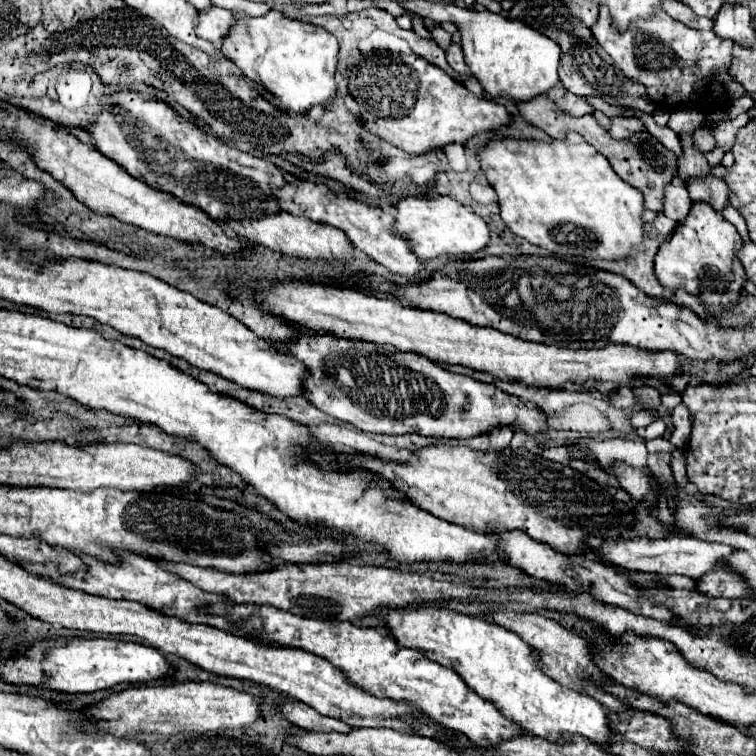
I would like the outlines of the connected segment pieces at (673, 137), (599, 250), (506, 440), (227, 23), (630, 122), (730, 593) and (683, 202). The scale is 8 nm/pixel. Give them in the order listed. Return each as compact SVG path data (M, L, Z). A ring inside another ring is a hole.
M643 113L640 116L640 120L645 124L648 132L670 151L672 151L677 157L682 156L682 147L678 135L672 131L668 126L660 127L654 121L652 115Z
M568 132L564 140L490 140L478 152L480 166L498 194L498 204L502 210L504 224L534 246L550 250L558 258L582 256L582 258L602 258L618 260L630 256L632 248L642 242L642 210L644 200L640 190L634 190L628 182L622 182L614 174L610 162L596 152L580 134Z
M492 430L492 434L490 434L492 448L494 450L504 450L510 444L512 434L514 434L514 430Z
M210 6L206 10L198 10L198 14L200 14L200 22L196 22L196 34L218 46L234 24L232 12Z
M612 118L612 128L608 130L608 134L616 140L624 140L630 138L636 132L644 132L644 124L638 118Z
M720 568L720 570L712 570L712 574L704 574L704 578L698 578L696 592L710 598L740 598L748 594L748 586L732 570Z
M670 182L664 190L664 214L676 222L680 222L684 216L688 216L692 206L692 200L688 196L688 190L680 182Z

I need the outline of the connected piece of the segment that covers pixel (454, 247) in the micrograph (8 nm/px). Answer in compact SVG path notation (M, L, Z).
M436 196L432 200L428 198L402 198L394 204L396 218L392 224L392 230L400 234L400 238L408 240L414 254L420 260L438 258L438 256L452 256L452 258L464 258L466 254L480 252L490 242L490 230L488 224L474 214L470 208L462 206L450 196Z

